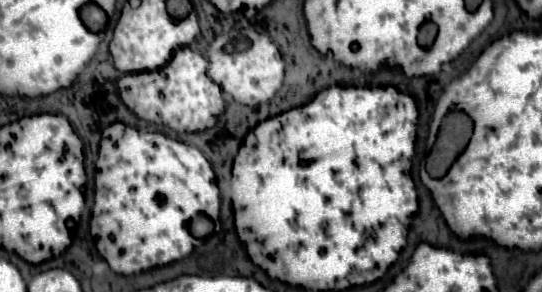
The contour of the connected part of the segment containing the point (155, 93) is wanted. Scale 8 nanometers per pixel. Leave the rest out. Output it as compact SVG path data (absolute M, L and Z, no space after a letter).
M191 48L177 50L161 70L123 74L117 80L117 88L123 104L139 118L167 124L169 128L179 132L207 130L223 112L221 88L211 78L207 78L205 58Z

